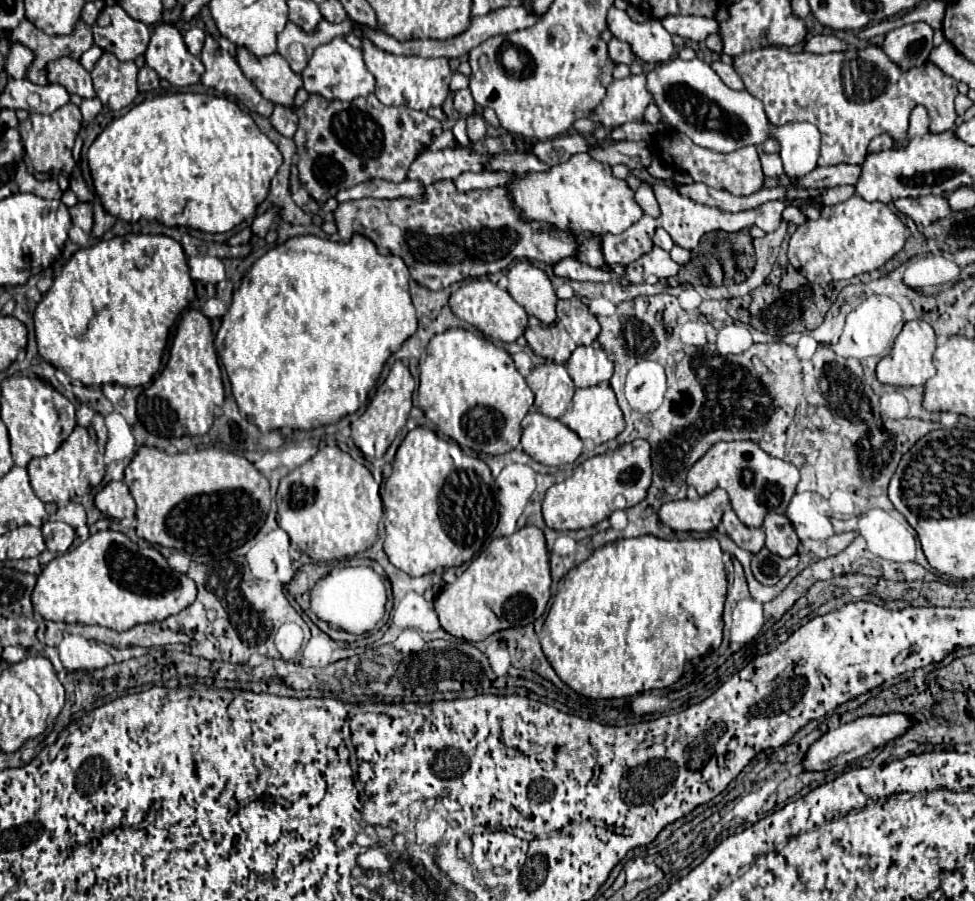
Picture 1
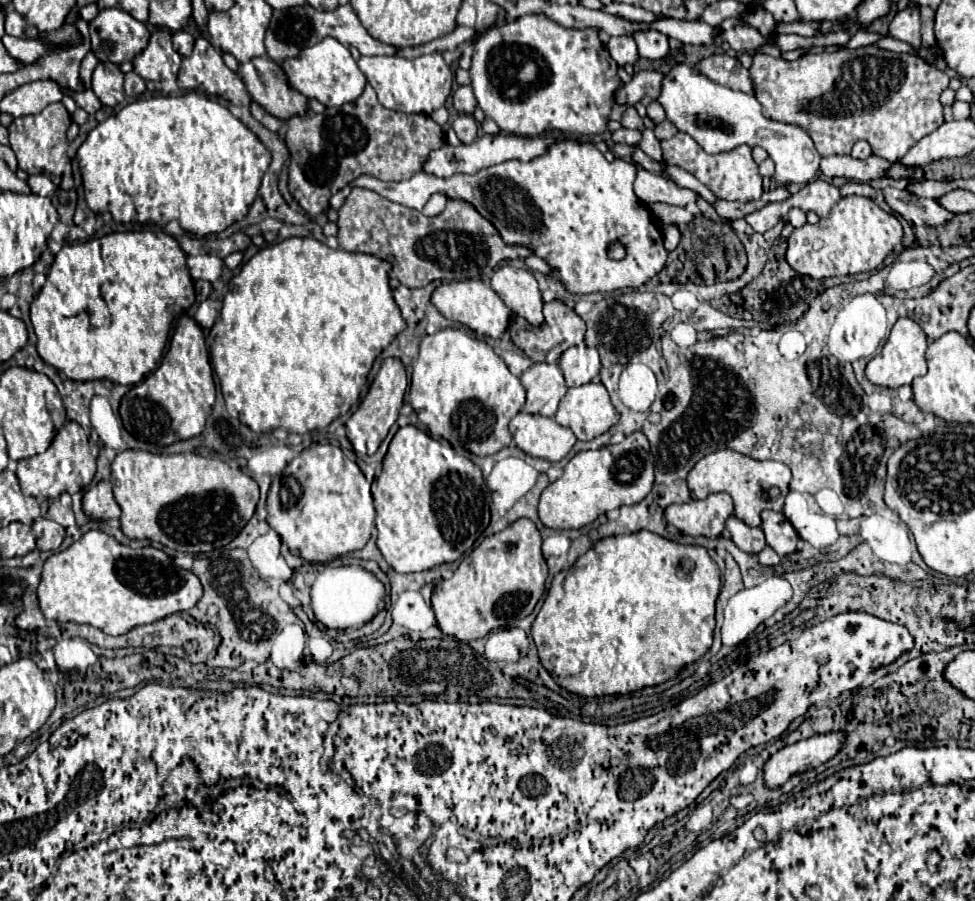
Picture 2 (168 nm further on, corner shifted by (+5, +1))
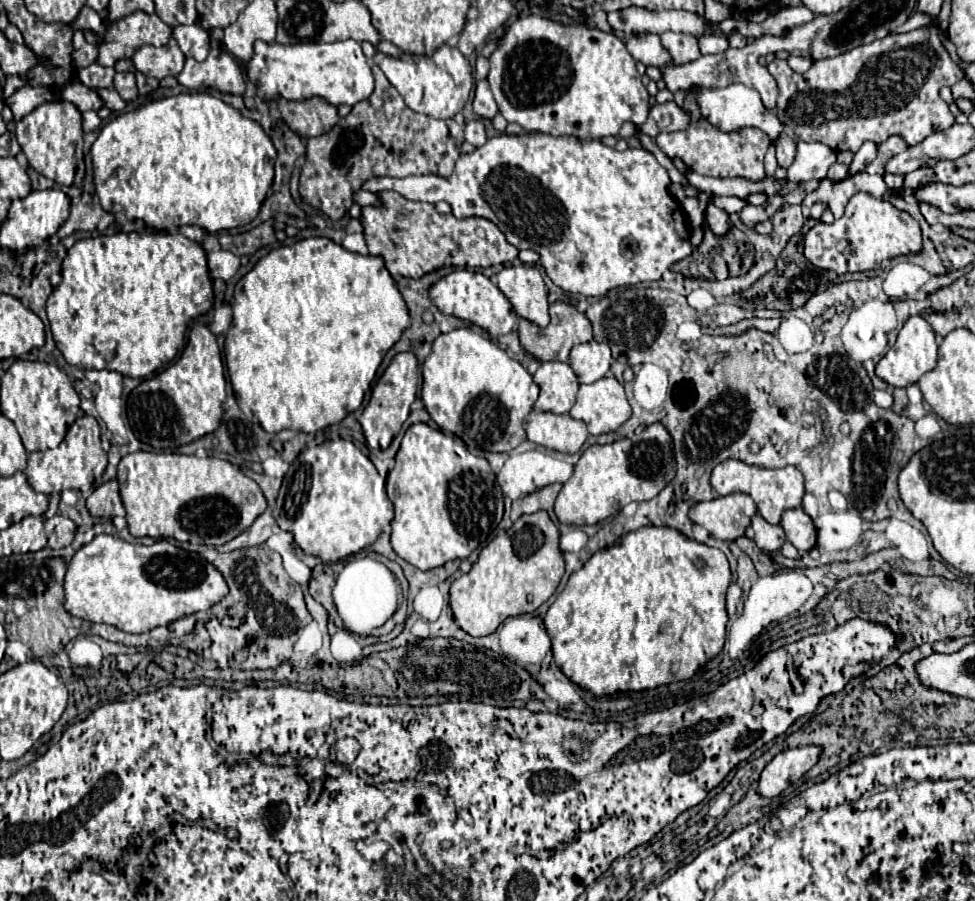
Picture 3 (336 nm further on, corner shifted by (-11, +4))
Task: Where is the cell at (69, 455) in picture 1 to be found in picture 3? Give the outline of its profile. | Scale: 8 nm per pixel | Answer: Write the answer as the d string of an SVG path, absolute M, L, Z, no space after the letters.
M80 416L68 428L68 434L58 448L46 452L32 452L28 456L28 466L24 474L36 492L52 494L52 492L62 492L66 488L88 492L94 488L96 476L100 476L100 472L104 474L104 470L106 470L106 452L100 446L98 422L92 416Z

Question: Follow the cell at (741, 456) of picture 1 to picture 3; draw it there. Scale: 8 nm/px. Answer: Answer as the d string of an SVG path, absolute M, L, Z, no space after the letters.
M734 458L724 460L724 462L714 466L712 476L710 476L710 484L712 484L712 490L720 496L726 496L726 494L732 494L732 492L750 494L750 498L758 506L760 516L770 524L780 524L782 512L788 510L788 508L798 508L800 502L802 502L802 496L804 496L804 476L794 466L770 470L770 468L750 466L746 462L734 460Z

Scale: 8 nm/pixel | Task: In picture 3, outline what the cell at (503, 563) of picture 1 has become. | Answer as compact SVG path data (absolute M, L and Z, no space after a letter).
M534 512L528 516L520 516L508 532L498 534L488 546L484 546L472 570L456 578L450 586L450 608L458 626L470 636L490 636L506 618L530 614L540 604L544 604L556 592L560 578L565 573L565 562L558 548L558 538L558 528L550 520L550 516L546 512Z

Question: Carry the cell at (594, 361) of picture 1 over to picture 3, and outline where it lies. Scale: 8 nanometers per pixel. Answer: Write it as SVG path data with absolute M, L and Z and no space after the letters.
M586 342L578 344L570 352L570 366L576 370L580 384L592 384L606 376L612 364L612 354L608 344L598 342Z

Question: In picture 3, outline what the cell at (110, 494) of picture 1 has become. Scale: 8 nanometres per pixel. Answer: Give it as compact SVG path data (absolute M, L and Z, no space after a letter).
M110 480L98 486L86 500L86 506L92 516L126 516L124 504L120 500L118 480Z

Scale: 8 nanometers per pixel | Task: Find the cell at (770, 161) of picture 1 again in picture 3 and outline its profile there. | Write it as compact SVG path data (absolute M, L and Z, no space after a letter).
M782 134L776 142L776 158L778 158L778 164L782 168L788 168L794 160L794 154L796 154L796 144L794 144L794 138L790 138L788 134Z

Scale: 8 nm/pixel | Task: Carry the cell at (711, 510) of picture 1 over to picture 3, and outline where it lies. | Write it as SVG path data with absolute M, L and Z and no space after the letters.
M728 494L708 502L698 502L690 508L688 516L718 540L736 540L744 536L756 512L758 508L748 494Z

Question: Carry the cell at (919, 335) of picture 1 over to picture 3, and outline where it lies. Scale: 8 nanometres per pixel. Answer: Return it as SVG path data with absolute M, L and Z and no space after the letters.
M910 316L902 326L896 344L876 364L876 376L880 376L890 386L906 388L906 386L918 382L926 372L934 370L936 362L938 362L938 344L936 344L936 334L934 334L932 326L928 326L928 322L924 322L924 318L920 318L920 316Z

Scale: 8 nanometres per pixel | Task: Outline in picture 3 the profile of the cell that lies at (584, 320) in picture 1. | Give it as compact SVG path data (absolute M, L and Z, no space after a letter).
M554 302L550 306L550 318L552 320L550 320L550 324L544 330L540 330L536 324L528 322L526 318L520 320L520 330L518 330L520 342L522 342L524 350L530 352L532 356L536 356L538 360L542 360L542 362L562 360L564 362L564 360L568 360L568 354L570 354L572 346L592 340L592 324L572 304L568 304L568 302Z

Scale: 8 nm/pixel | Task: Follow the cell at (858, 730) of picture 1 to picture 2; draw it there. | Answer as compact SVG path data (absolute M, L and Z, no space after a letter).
M838 731L828 735L814 735L794 745L782 747L764 765L764 785L768 789L778 789L792 775L804 773L832 759L842 745L844 733Z

